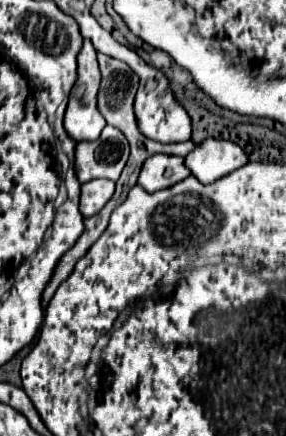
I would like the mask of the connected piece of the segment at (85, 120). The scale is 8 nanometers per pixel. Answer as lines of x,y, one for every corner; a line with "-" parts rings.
83,42
83,50
77,60
79,78
71,90
67,106
67,134
75,142
97,140
101,130
107,126
105,118
97,108
97,90
101,84
101,70
97,64
97,52
91,42

